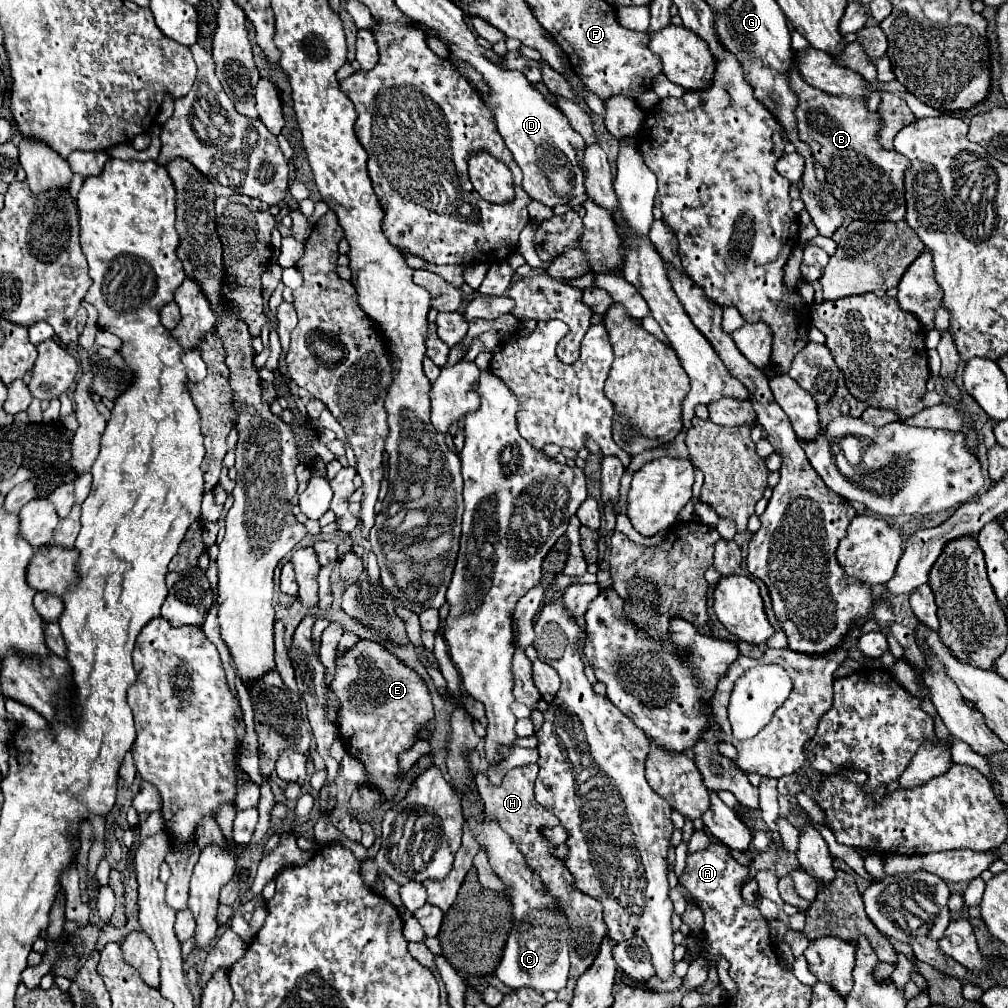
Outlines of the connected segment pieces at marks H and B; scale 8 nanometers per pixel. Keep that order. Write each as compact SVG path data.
M484 752L479 753L481 763L475 776L475 782L479 787L481 799L485 803L485 815L489 819L497 821L499 827L513 839L513 843L523 853L525 863L541 877L543 887L547 889L547 893L551 897L555 897L559 901L559 905L561 905L561 909L567 917L567 923L569 923L567 943L569 943L569 955L571 955L571 973L569 973L567 987L557 993L557 999L561 999L565 1003L571 1003L573 987L575 987L577 979L585 973L585 969L593 963L593 959L599 951L599 943L605 935L607 927L605 927L605 921L603 921L603 907L599 905L599 901L595 901L595 897L587 897L587 895L583 895L583 891L575 889L575 881L573 881L571 873L567 873L567 867L563 865L563 861L553 855L555 845L547 837L543 837L543 829L559 825L559 819L547 807L539 805L533 797L533 783L535 783L535 777L537 777L537 765L531 763L531 765L515 767L503 777L503 783L499 787L493 787L487 777L488 762L485 759Z
M795 55L789 69L789 85L799 99L799 105L795 107L799 139L811 147L815 163L821 163L825 167L829 191L841 203L843 213L851 219L861 221L895 223L905 219L903 173L909 163L901 153L887 151L879 145L879 115L869 113L863 101L827 95L825 91L805 83L799 73Z

